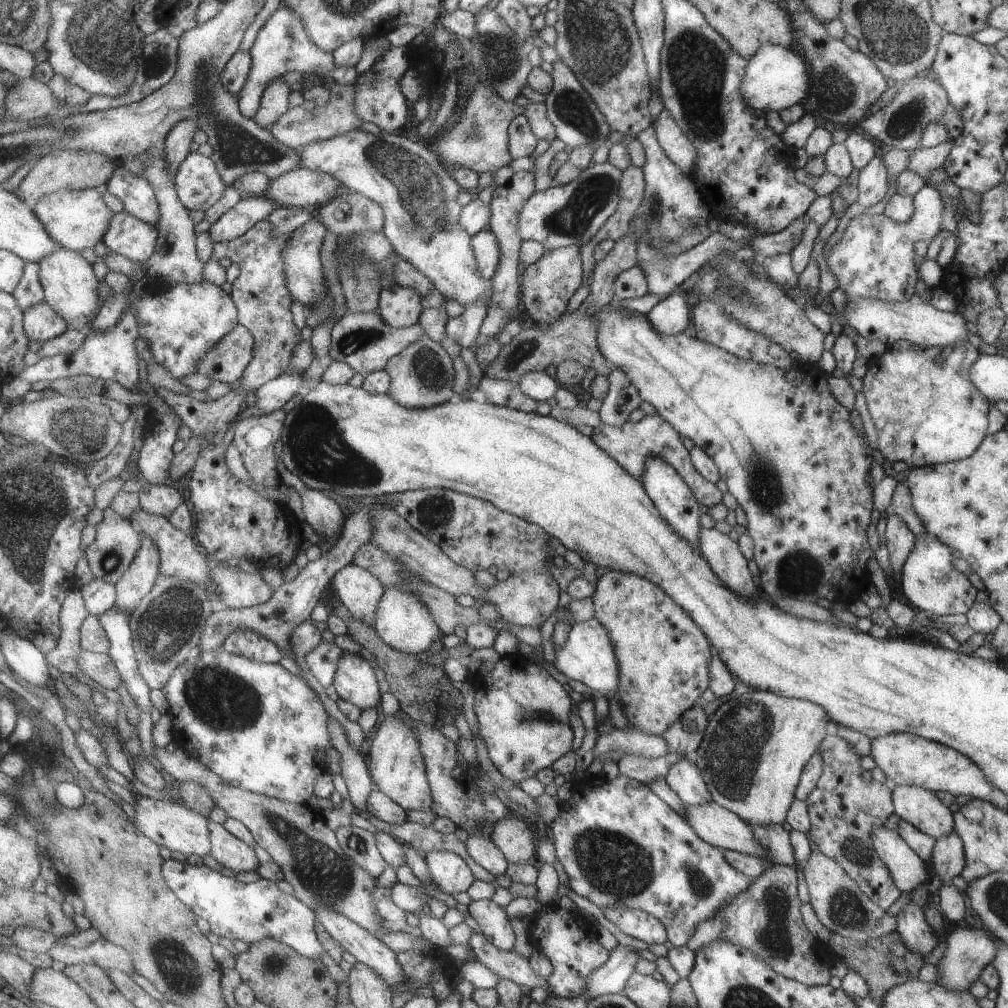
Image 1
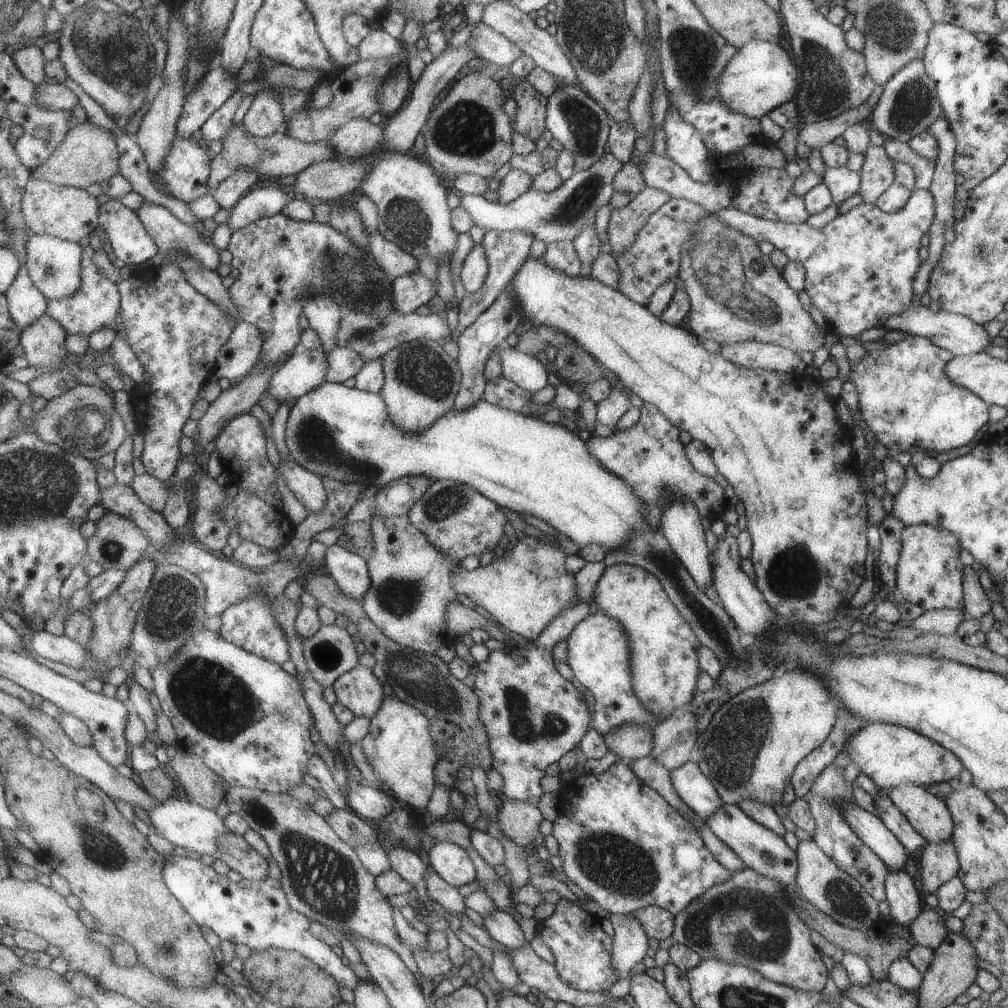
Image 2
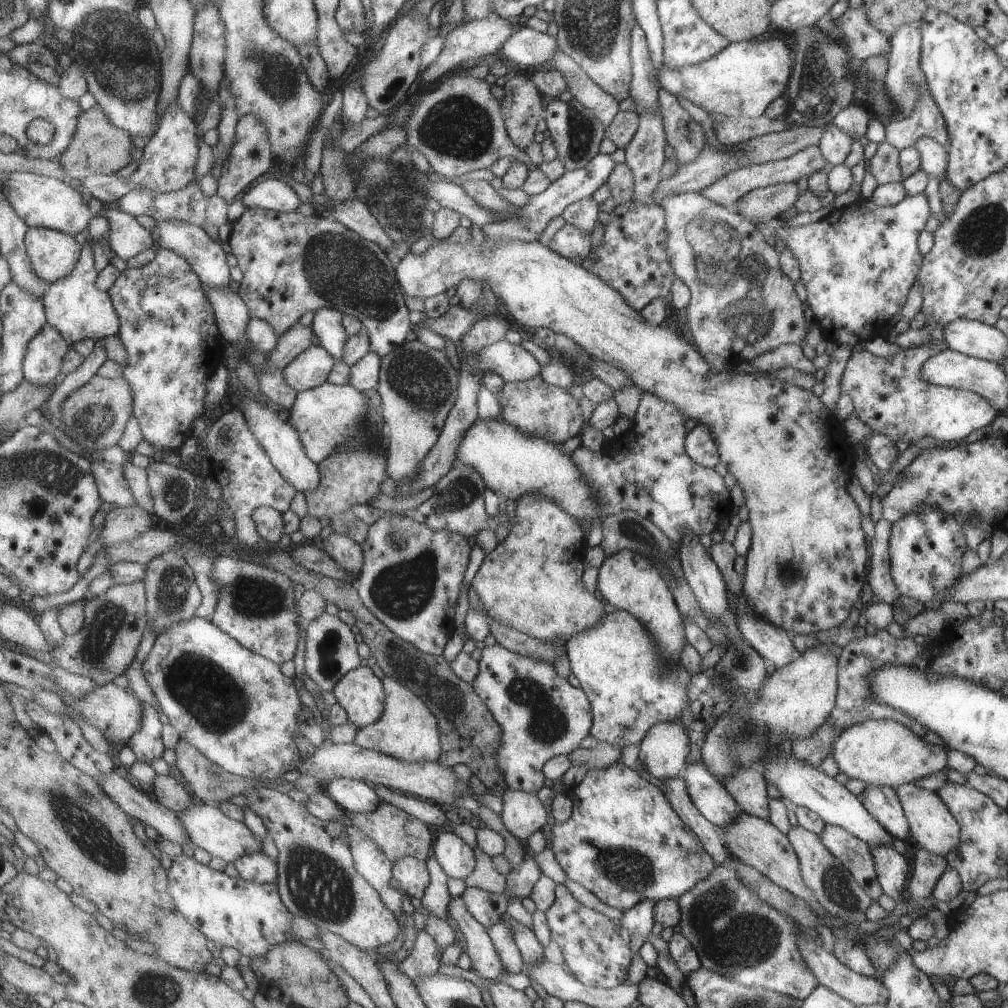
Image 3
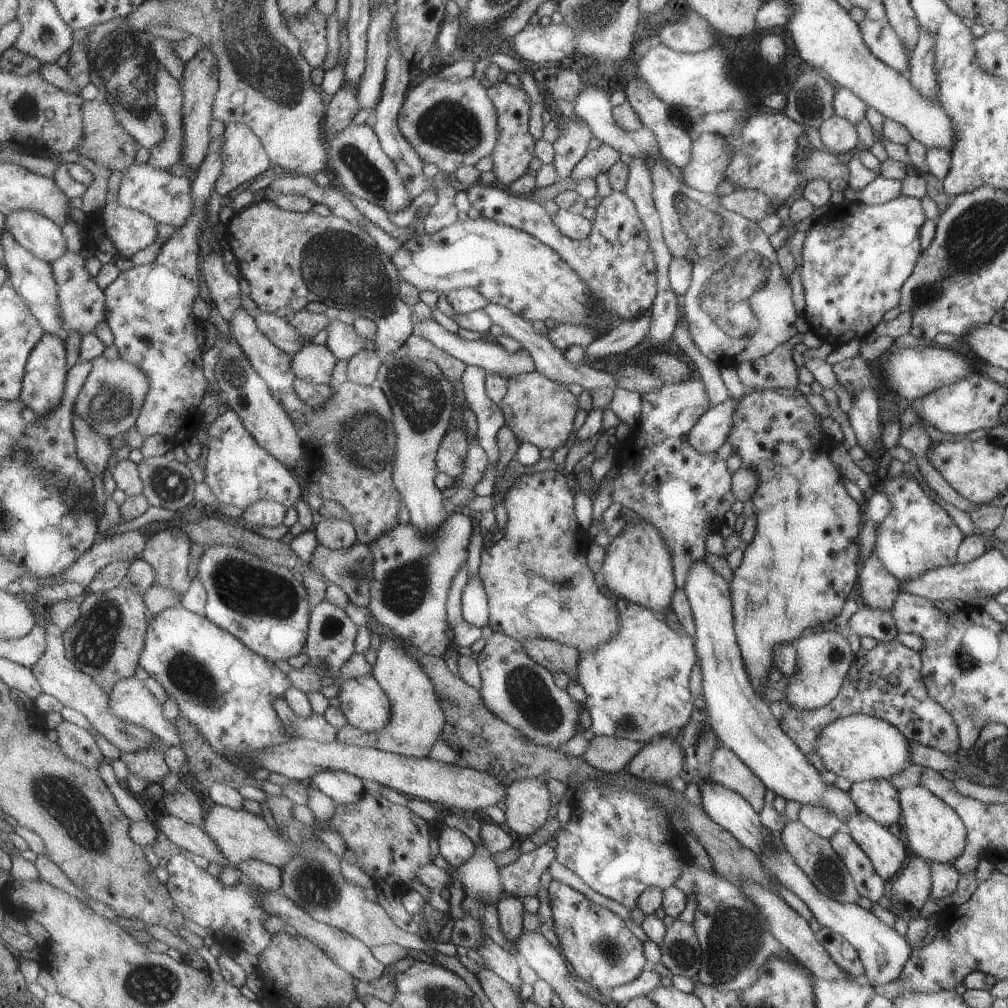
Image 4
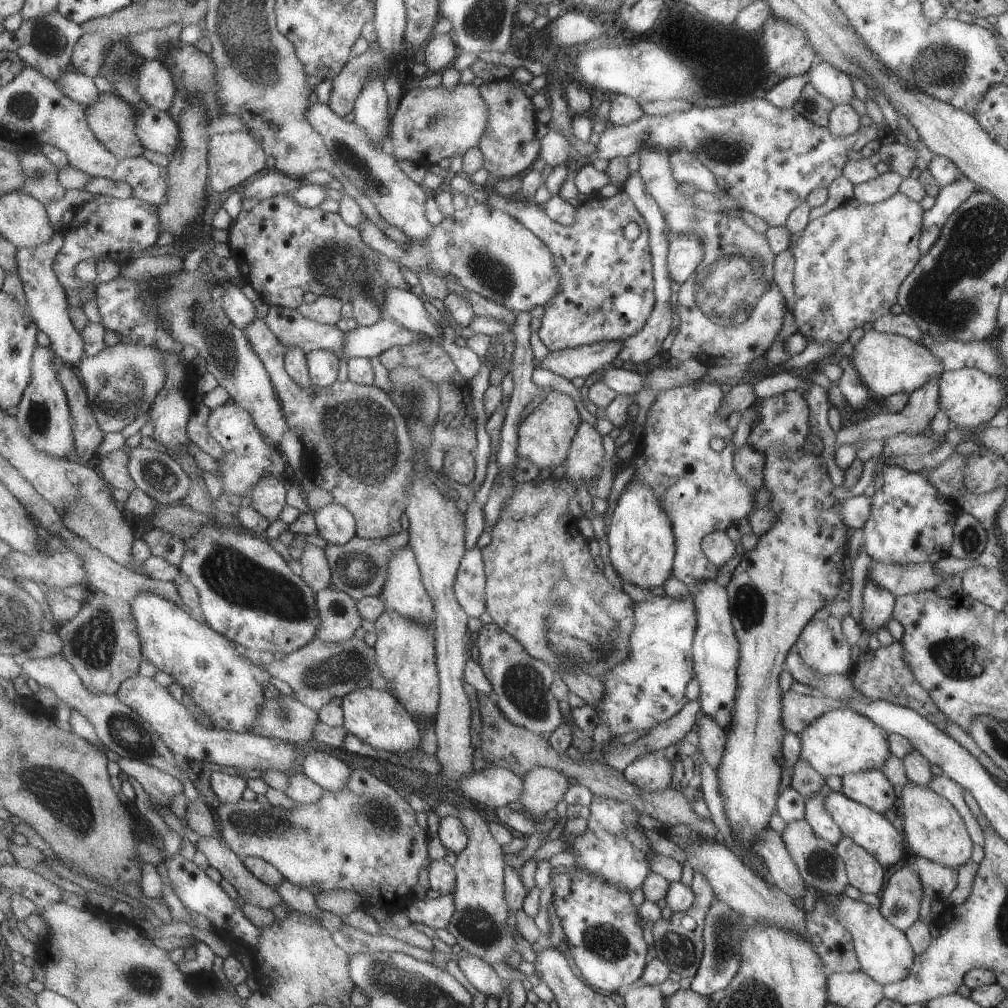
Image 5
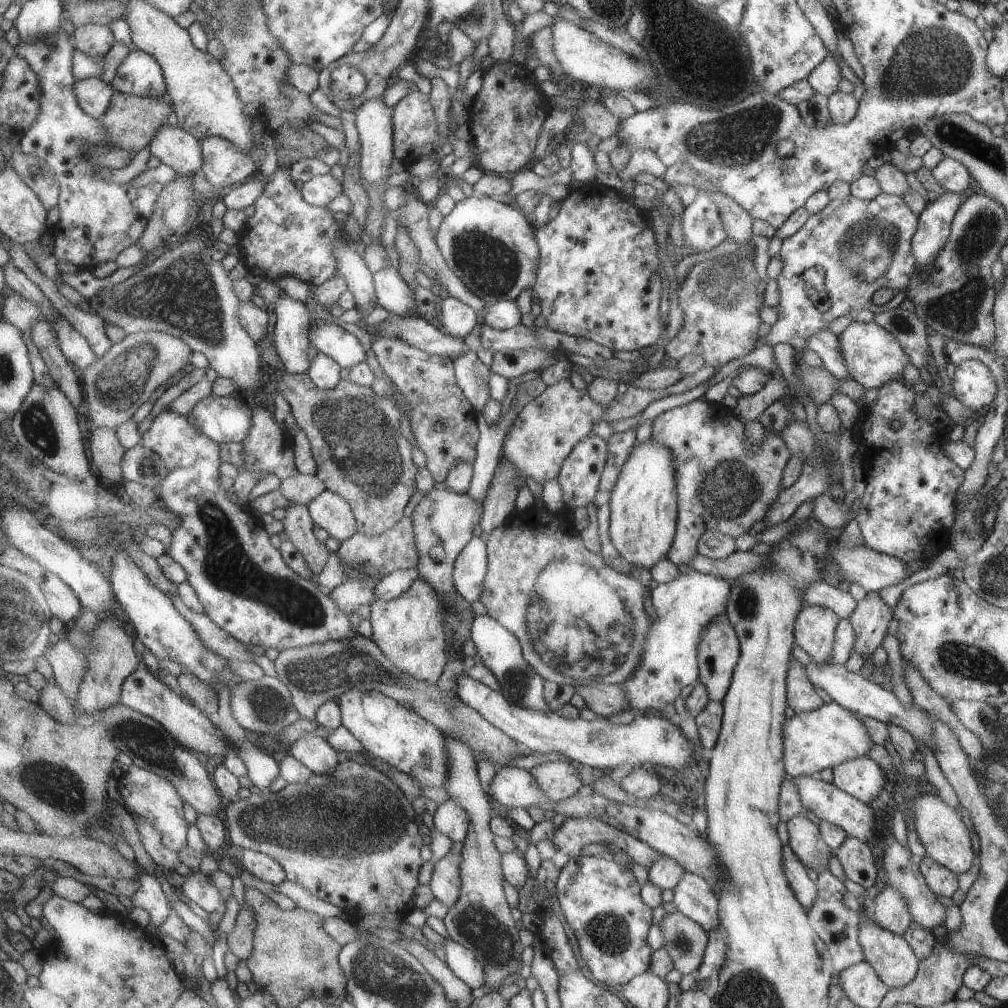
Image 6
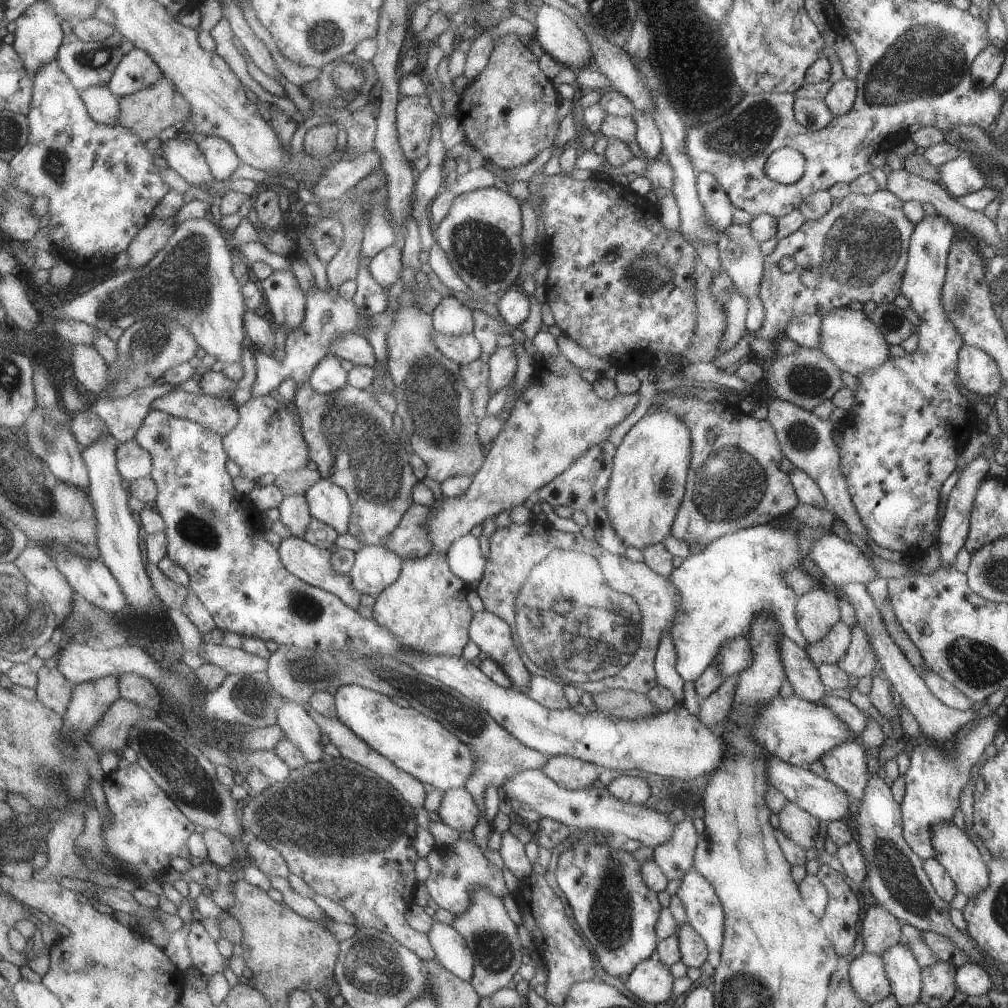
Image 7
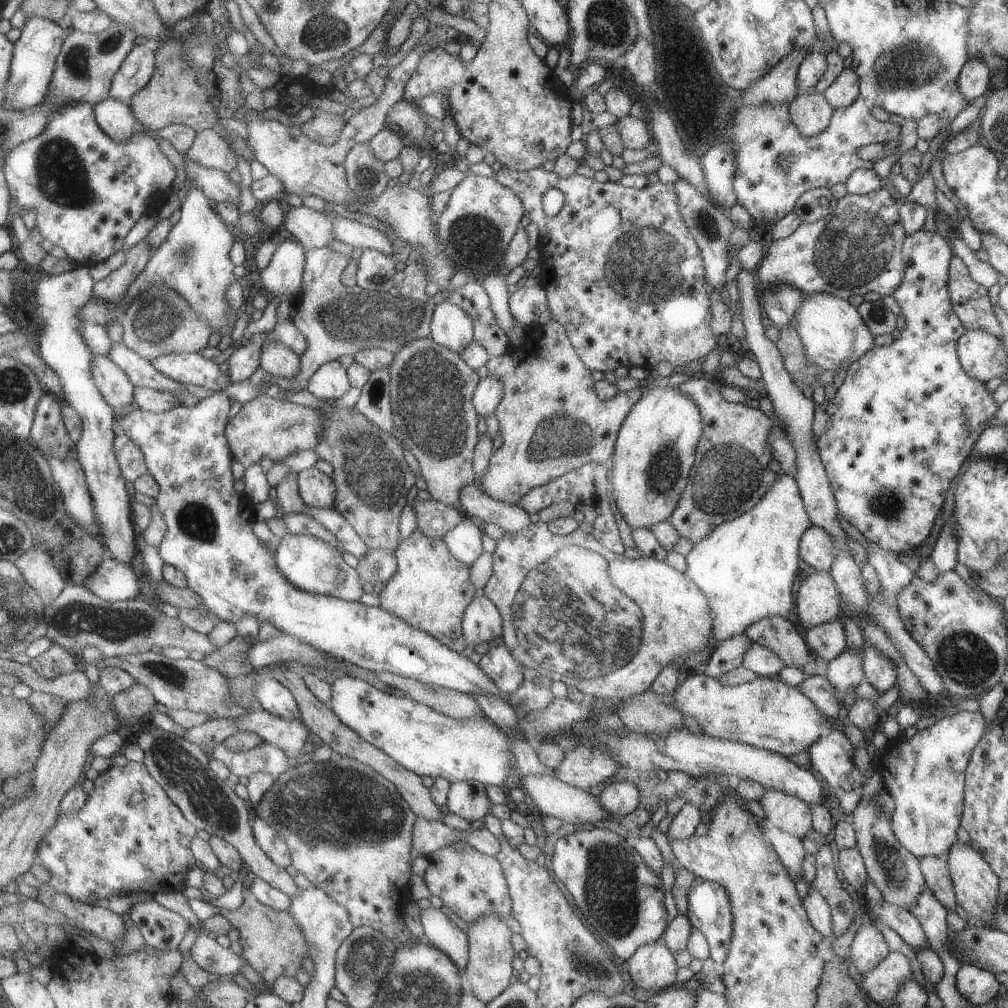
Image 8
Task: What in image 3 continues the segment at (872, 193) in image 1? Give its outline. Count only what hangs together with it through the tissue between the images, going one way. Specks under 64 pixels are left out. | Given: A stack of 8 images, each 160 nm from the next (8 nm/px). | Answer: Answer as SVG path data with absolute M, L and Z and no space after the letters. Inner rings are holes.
M886 141L877 145L867 168L877 185L901 182L905 177L898 163L898 151Z

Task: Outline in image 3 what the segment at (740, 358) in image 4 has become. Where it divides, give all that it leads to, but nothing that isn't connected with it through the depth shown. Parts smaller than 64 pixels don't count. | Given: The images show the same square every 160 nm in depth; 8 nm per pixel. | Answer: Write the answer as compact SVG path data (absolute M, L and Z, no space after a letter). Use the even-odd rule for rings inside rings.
M557 50L551 56L548 67L563 74L567 91L571 93L572 98L587 110L591 110L599 124L606 129L618 112L618 103L607 92L598 88L597 84L594 84L593 80L590 80L589 76L586 76L585 72L582 72L581 68L563 52ZM695 192L663 196L658 205L663 210L665 222L665 254L674 277L689 288L690 300L685 308L687 328L691 332L691 342L701 355L715 354L731 366L749 362L777 346L795 344L801 346L803 356L809 361L817 356L805 342L808 331L802 302L797 298L791 280L779 268L778 253L765 242L766 238L755 224L744 220L734 209L719 206Z

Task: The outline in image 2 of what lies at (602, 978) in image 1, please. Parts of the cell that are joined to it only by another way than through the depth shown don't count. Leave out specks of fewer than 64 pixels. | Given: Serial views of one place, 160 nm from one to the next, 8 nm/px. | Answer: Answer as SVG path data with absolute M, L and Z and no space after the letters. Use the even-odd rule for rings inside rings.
M607 914L612 924L614 935L610 954L610 965L617 980L627 978L631 968L645 958L647 935L632 914Z

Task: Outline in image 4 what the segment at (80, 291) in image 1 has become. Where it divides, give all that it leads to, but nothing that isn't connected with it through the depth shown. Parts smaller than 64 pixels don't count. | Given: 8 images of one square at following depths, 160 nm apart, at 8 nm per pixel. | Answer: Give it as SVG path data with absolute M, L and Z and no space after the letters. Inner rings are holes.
M18 210L6 216L7 231L41 260L53 264L67 253L67 240L61 225L40 212Z

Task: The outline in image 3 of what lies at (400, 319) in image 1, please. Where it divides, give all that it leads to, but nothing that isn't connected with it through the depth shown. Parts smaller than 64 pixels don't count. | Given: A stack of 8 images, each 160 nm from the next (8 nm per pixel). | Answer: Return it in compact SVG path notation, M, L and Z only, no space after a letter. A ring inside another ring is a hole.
M489 236L480 244L473 238L462 243L443 240L422 254L407 254L397 262L396 270L405 295L423 300L438 297L449 288L458 287L463 280L484 283L514 324L549 328L553 333L567 336L593 359L621 370L642 392L671 402L685 418L705 426L713 436L720 462L727 465L727 471L745 496L752 532L741 595L753 614L790 635L827 631L847 618L866 582L867 540L861 530L857 504L847 492L847 482L853 476L852 445L841 422L813 392L779 382L760 371L737 372L735 364L726 372L711 369L685 336L679 338L678 330L645 322L639 311L629 308L603 280L538 241L497 240L493 244Z

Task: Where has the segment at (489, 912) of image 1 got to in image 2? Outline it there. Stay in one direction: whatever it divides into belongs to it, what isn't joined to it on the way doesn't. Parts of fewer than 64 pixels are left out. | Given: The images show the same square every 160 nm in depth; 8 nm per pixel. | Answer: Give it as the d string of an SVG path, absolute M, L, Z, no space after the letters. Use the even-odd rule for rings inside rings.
M495 909L489 916L484 918L484 921L484 926L489 931L489 934L503 948L513 950L526 944L523 939L523 932L517 925L517 920L508 912Z

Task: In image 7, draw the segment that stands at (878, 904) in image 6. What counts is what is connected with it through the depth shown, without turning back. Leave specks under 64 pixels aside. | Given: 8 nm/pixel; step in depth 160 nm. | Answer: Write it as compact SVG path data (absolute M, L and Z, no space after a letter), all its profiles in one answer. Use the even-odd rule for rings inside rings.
M872 905L866 910L861 922L859 941L863 943L863 952L880 956L891 946L898 944L900 922L880 905Z

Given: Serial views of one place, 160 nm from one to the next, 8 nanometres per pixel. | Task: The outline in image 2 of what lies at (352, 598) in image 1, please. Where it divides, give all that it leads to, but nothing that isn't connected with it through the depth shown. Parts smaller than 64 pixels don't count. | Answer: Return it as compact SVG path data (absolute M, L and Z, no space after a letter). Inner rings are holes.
M339 544L327 547L325 553L326 555L322 559L324 570L337 581L341 590L349 598L354 598L363 603L365 595L370 592L373 586L368 560L365 560L365 558L357 553L351 552L349 549L343 548Z

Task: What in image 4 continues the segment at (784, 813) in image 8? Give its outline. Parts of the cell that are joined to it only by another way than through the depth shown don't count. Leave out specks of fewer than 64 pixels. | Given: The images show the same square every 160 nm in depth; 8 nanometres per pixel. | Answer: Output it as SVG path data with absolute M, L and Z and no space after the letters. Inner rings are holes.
M798 820L789 821L783 825L780 839L786 851L793 857L794 863L809 877L821 895L838 903L857 904L859 893L856 891L853 879L827 839L811 832Z

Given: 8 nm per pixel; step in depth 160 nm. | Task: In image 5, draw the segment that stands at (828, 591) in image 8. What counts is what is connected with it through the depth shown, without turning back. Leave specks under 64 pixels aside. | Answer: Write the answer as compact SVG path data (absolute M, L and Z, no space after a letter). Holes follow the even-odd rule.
M830 615L823 621L811 619L802 629L794 642L793 650L801 660L820 675L848 674L851 666L849 643L842 633L841 619Z

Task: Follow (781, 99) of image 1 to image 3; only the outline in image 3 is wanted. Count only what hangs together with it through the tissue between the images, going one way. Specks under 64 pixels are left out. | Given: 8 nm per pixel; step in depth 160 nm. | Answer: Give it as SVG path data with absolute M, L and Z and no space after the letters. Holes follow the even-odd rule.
M769 38L761 42L747 40L727 44L715 56L681 68L667 68L661 62L654 74L657 74L658 88L663 88L675 98L681 97L709 115L756 118L763 115L771 100L785 92L791 70L792 64L785 44L781 40Z

